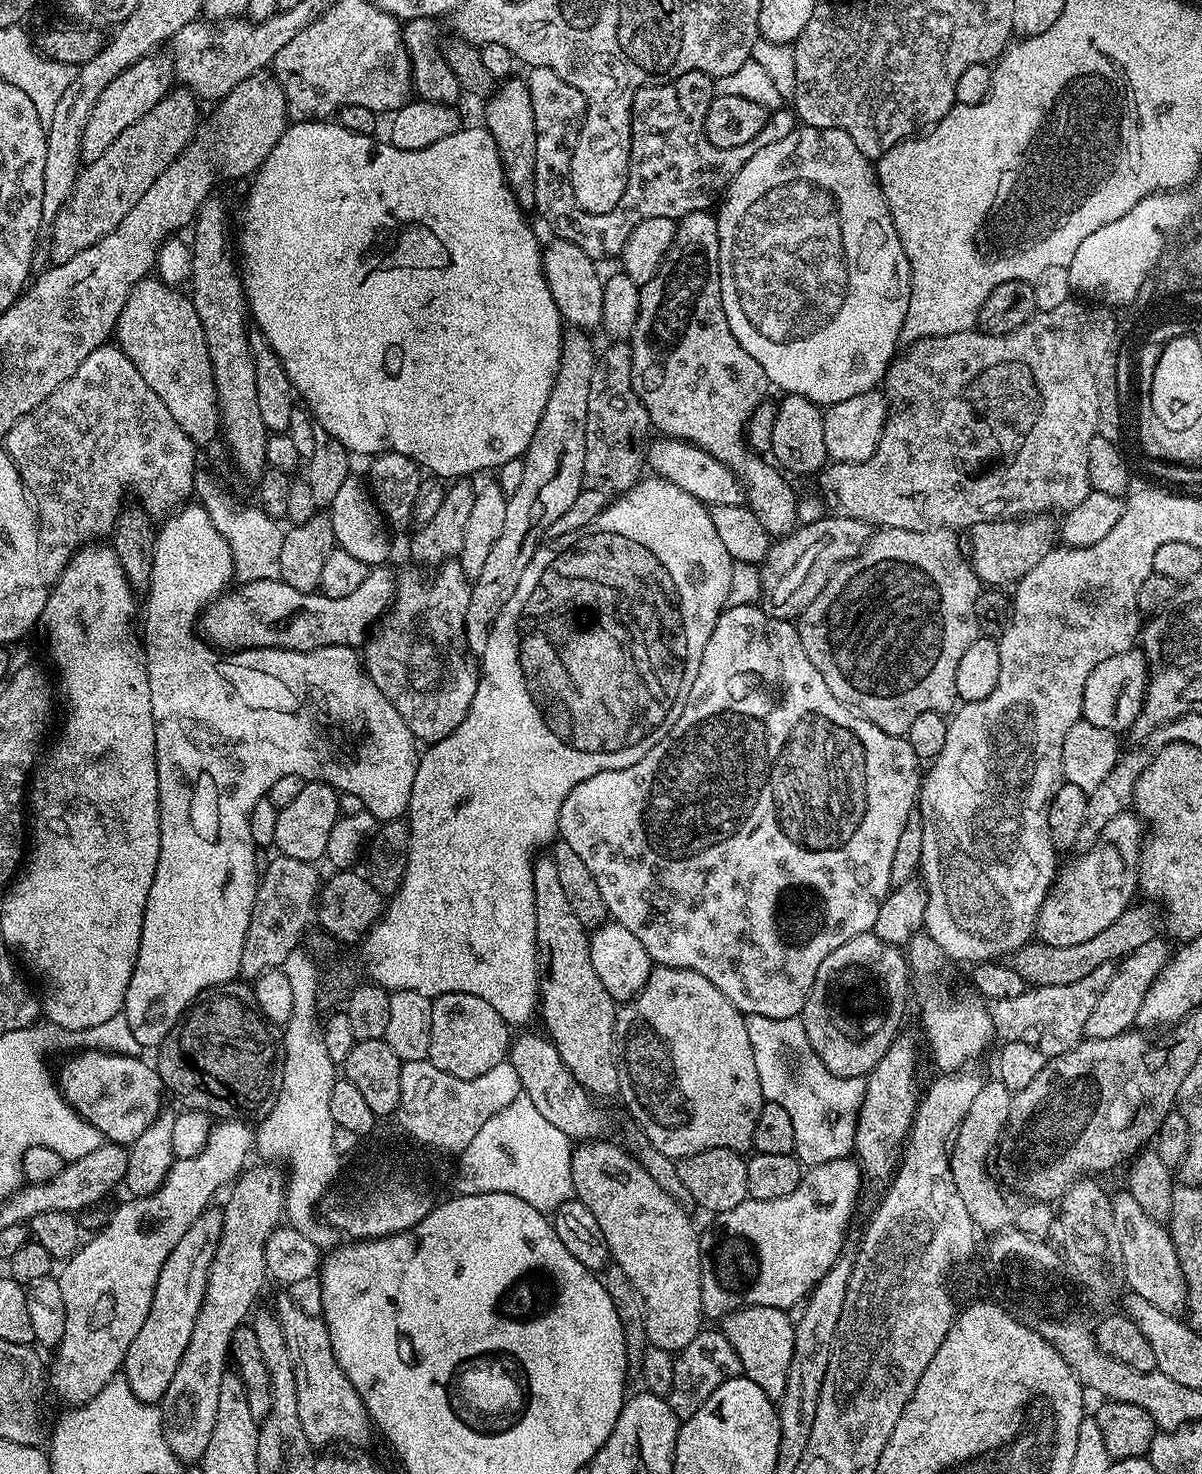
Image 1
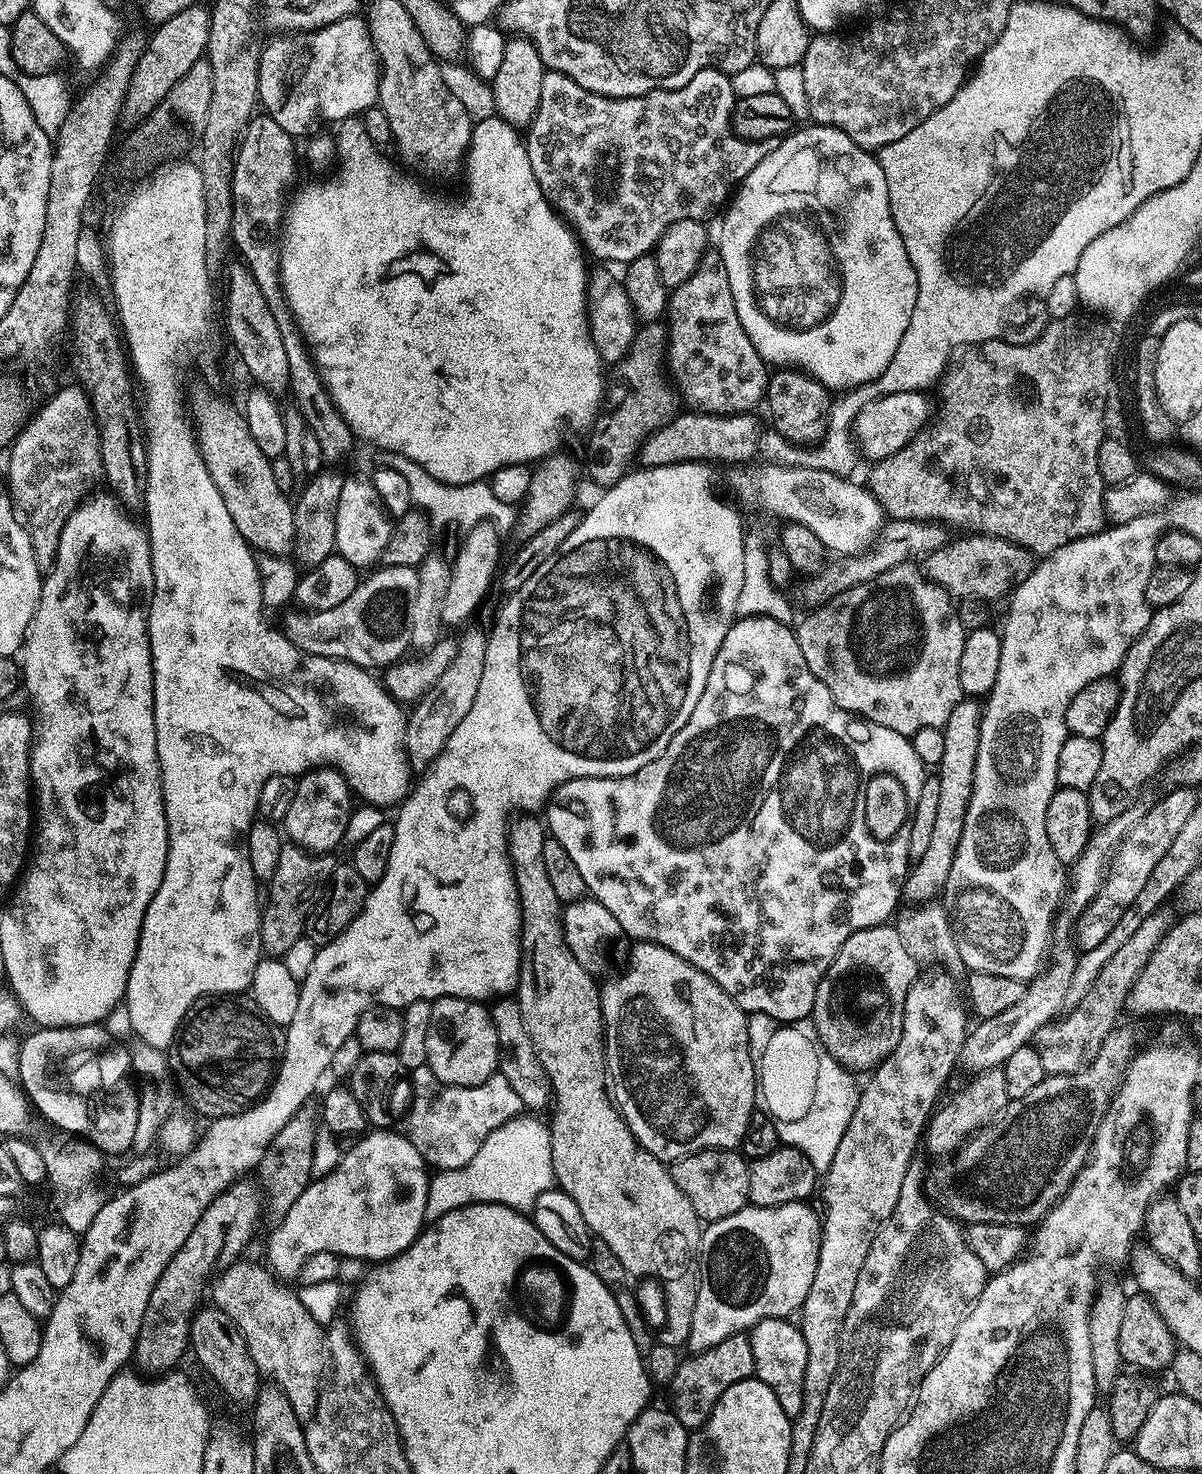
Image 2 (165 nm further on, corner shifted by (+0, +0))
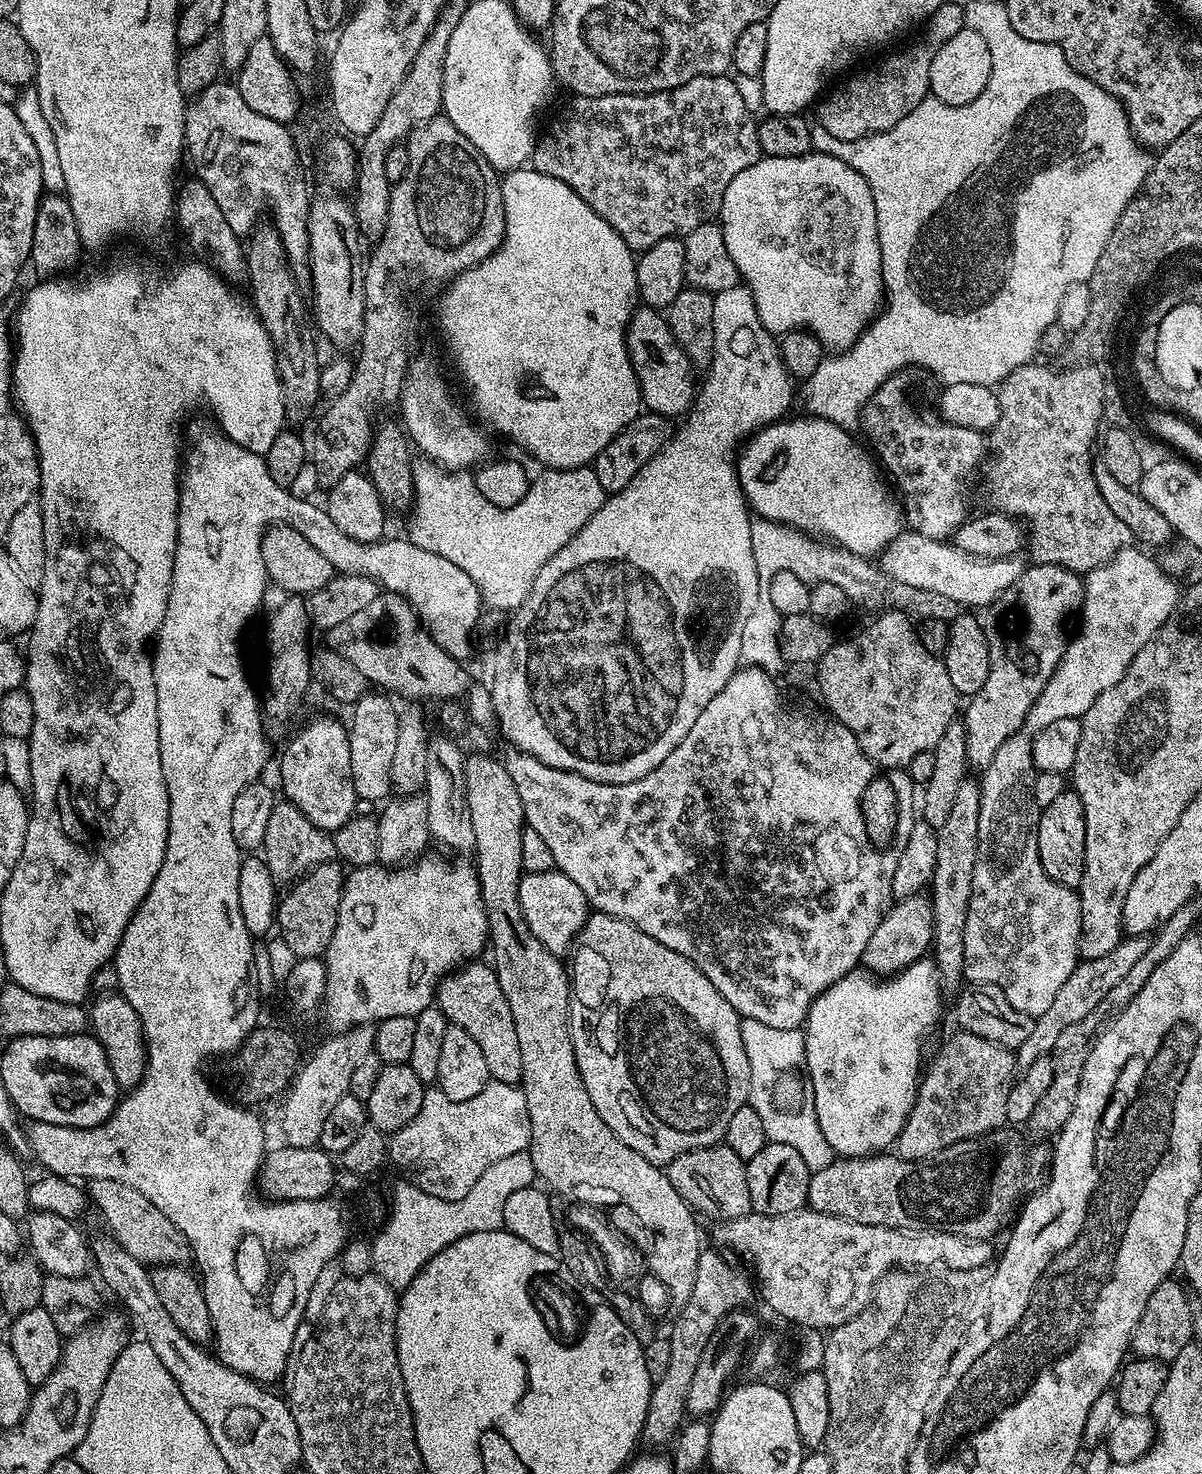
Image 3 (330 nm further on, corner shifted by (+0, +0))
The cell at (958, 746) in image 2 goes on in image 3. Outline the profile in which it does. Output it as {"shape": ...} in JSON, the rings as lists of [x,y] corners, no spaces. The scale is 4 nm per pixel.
{"shape":[[[1032,564],[1025,567],[1013,584],[986,608],[988,617],[983,617],[984,633],[990,654],[990,666],[982,690],[978,690],[967,701],[968,709],[963,709],[962,723],[966,730],[966,758],[969,769],[983,770],[990,766],[998,746],[1006,742],[1015,732],[1024,727],[1024,719],[1030,714],[1040,691],[1060,665],[1066,647],[1064,623],[1068,615],[1079,613],[1084,602],[1084,582],[1077,573],[1057,564]]]}

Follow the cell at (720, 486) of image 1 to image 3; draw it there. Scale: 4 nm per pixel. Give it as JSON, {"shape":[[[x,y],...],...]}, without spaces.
{"shape":[[[912,529],[902,530],[881,553],[880,568],[897,585],[943,594],[966,608],[986,608],[1018,579],[1024,569],[1019,557],[980,559],[958,550],[953,543],[927,538]]]}

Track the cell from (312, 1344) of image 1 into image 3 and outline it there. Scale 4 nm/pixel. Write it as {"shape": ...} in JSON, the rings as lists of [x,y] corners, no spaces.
{"shape":[[[98,1179],[89,1183],[88,1196],[100,1210],[109,1233],[132,1258],[145,1266],[184,1264],[189,1259],[190,1245],[186,1237],[141,1191],[113,1179]]]}

